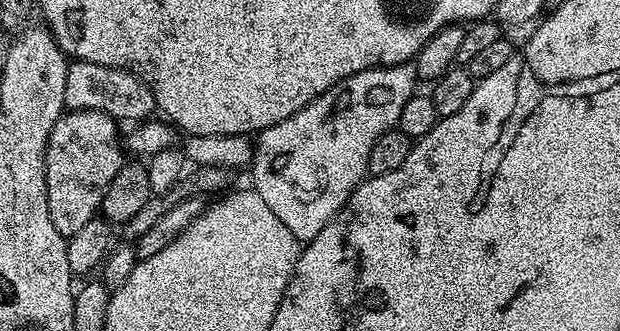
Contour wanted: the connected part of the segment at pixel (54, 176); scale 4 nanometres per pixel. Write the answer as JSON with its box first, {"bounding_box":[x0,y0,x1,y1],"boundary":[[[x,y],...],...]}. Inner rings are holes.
{"bounding_box":[46,110,124,237],"boundary":[[[67,110],[56,121],[52,133],[48,137],[46,150],[46,184],[48,185],[48,214],[52,216],[52,225],[56,225],[56,233],[67,237],[74,235],[88,221],[99,214],[104,195],[108,191],[117,171],[124,162],[124,143],[118,139],[119,124],[111,115],[99,111]]]}

